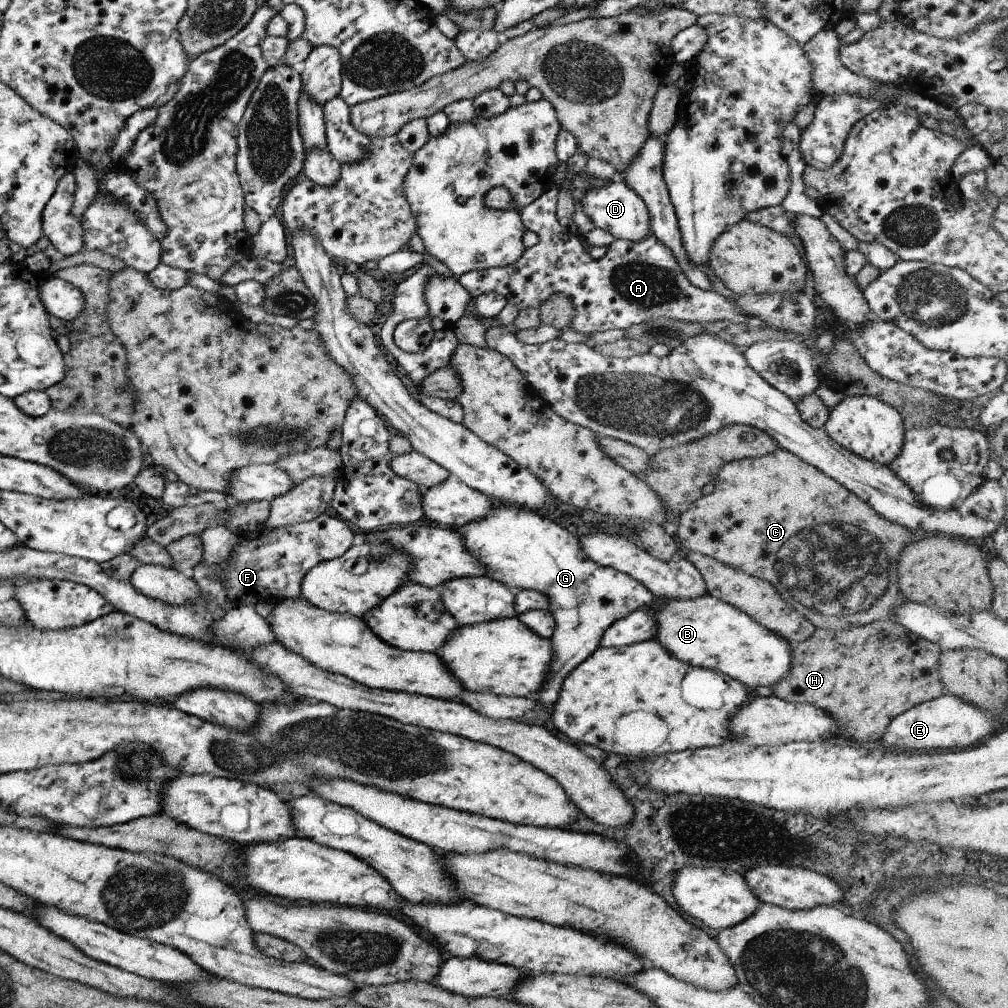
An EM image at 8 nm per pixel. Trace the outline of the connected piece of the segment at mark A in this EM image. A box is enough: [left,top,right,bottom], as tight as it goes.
[458,184,759,333]

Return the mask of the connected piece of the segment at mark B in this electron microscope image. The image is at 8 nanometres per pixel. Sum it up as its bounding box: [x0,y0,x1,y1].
[651,594,792,691]

